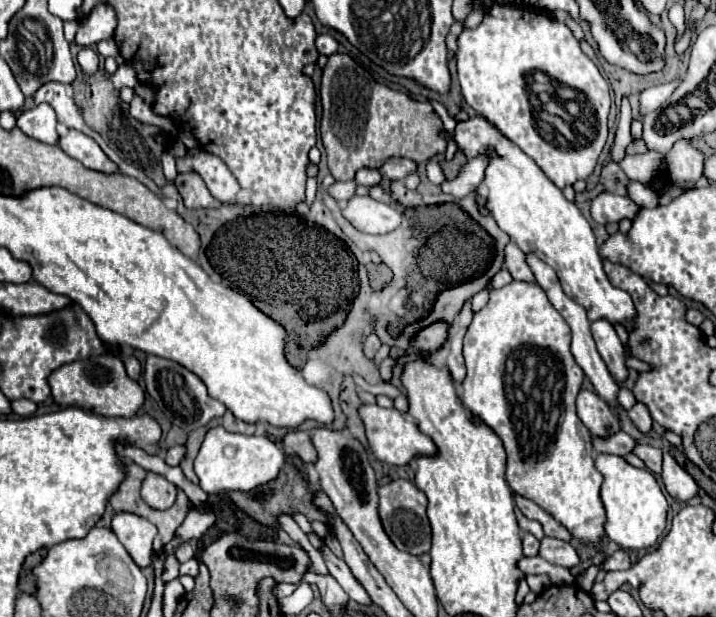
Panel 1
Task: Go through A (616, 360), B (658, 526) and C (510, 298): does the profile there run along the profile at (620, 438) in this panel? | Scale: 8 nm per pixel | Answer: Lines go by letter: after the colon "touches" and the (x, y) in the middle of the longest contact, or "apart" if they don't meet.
A: apart
B: touches (610, 453)
C: touches (592, 445)

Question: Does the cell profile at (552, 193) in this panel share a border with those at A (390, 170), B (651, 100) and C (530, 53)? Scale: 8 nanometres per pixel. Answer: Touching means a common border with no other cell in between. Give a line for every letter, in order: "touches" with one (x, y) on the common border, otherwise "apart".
A: apart
B: apart
C: touches (522, 151)

